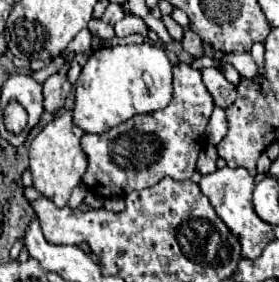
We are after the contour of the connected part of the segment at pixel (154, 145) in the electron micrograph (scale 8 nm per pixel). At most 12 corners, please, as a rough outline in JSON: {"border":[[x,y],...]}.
{"border":[[173,67],[173,99],[83,135],[83,185],[125,197],[189,179],[213,97]]}

